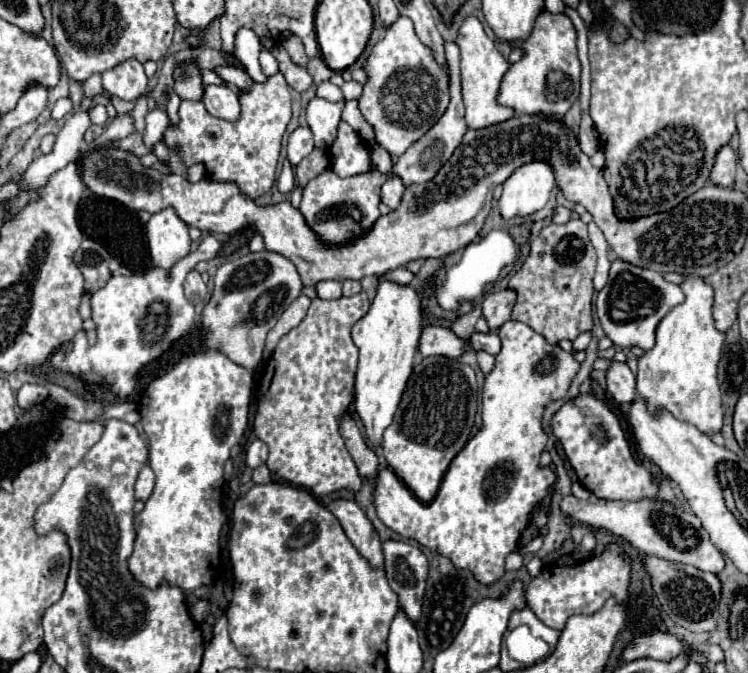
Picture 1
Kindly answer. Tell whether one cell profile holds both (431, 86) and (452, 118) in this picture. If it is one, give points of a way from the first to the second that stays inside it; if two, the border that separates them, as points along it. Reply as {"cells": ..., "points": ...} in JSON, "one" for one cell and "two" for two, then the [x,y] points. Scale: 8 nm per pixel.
{"cells":"two","points":[[398,158],[415,141],[421,139],[447,110],[450,101],[450,74],[447,69]]}

